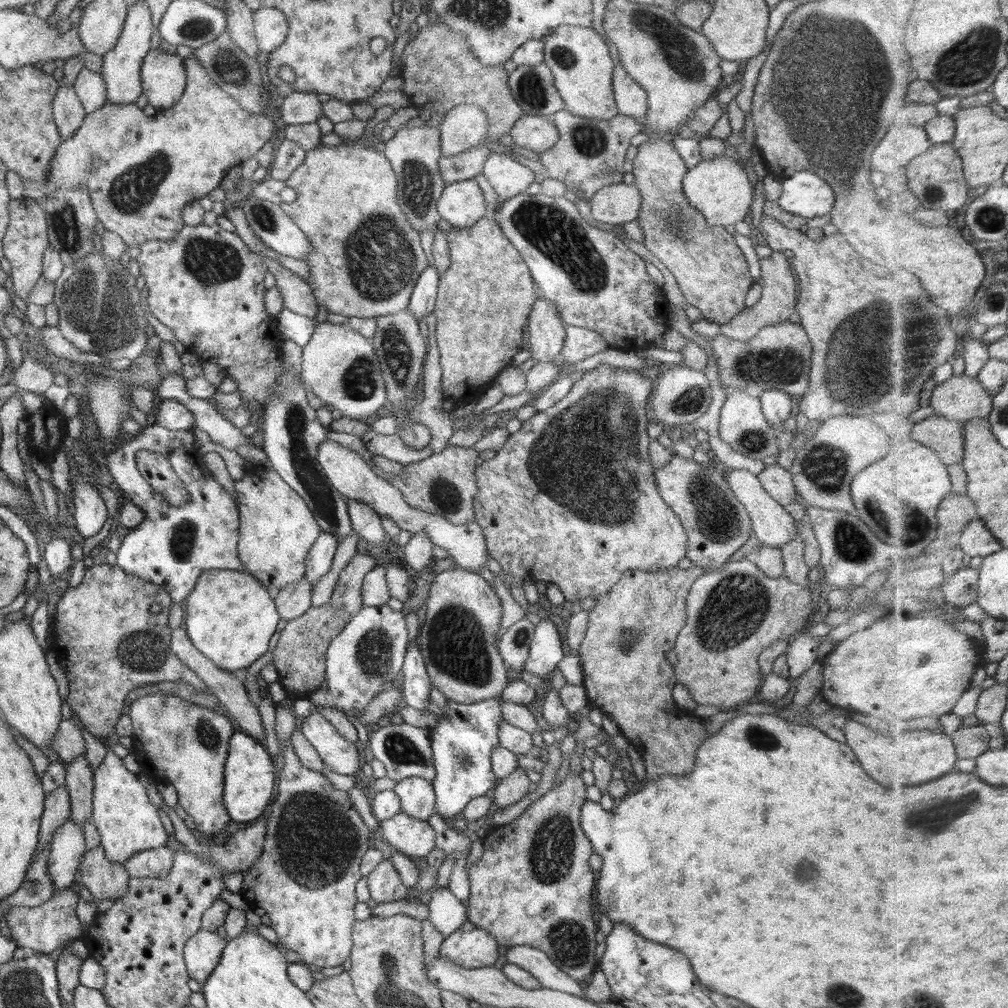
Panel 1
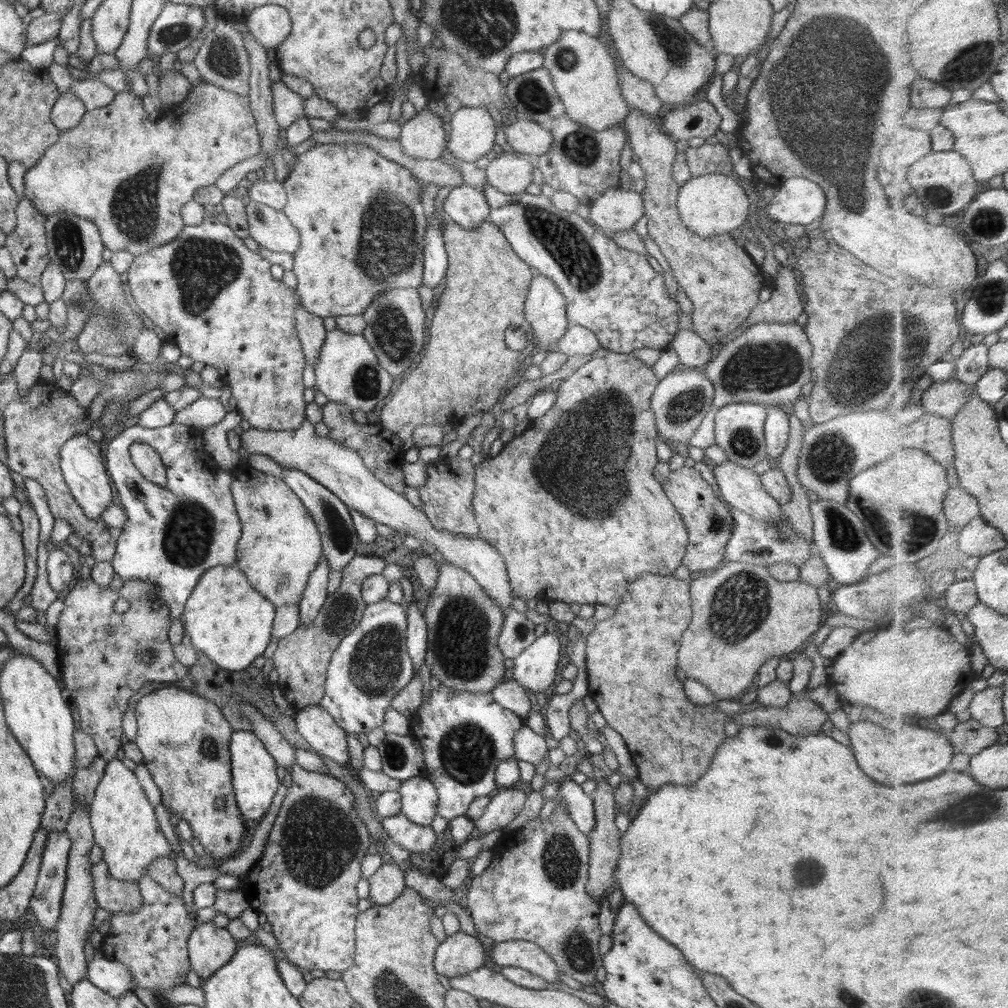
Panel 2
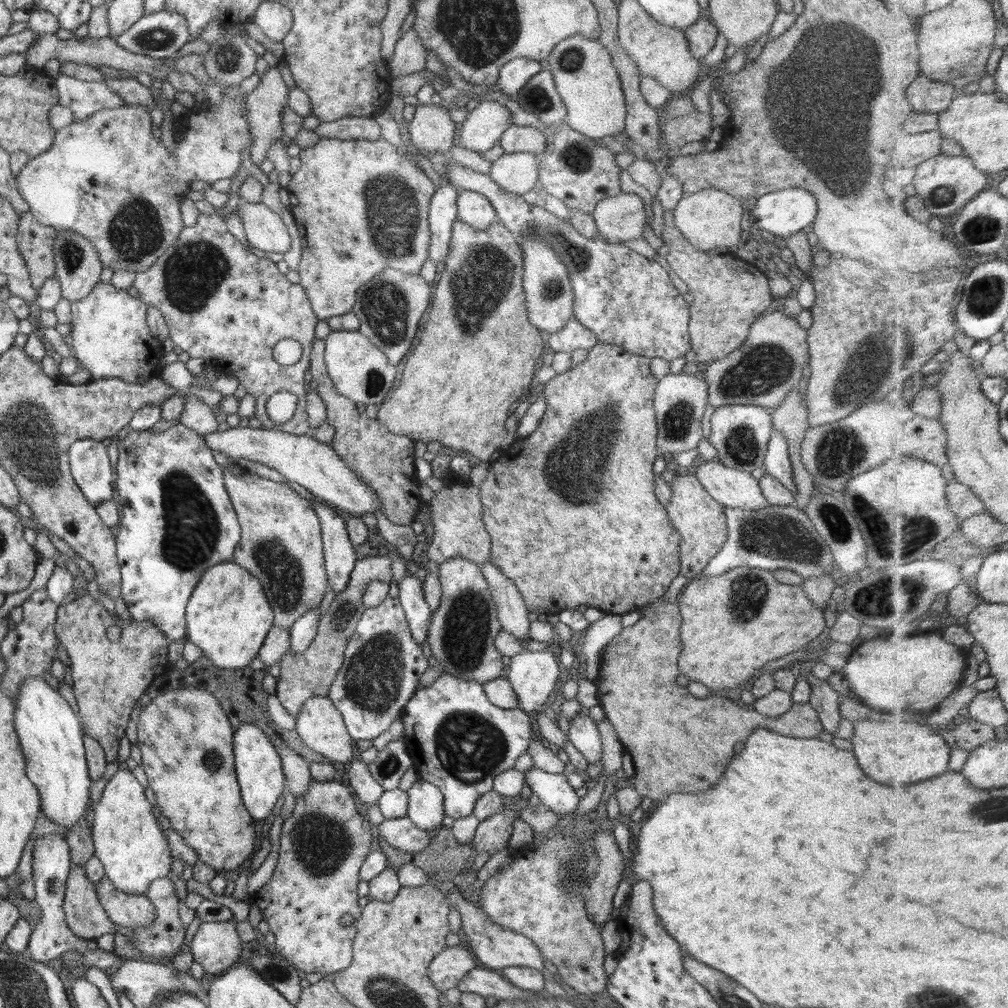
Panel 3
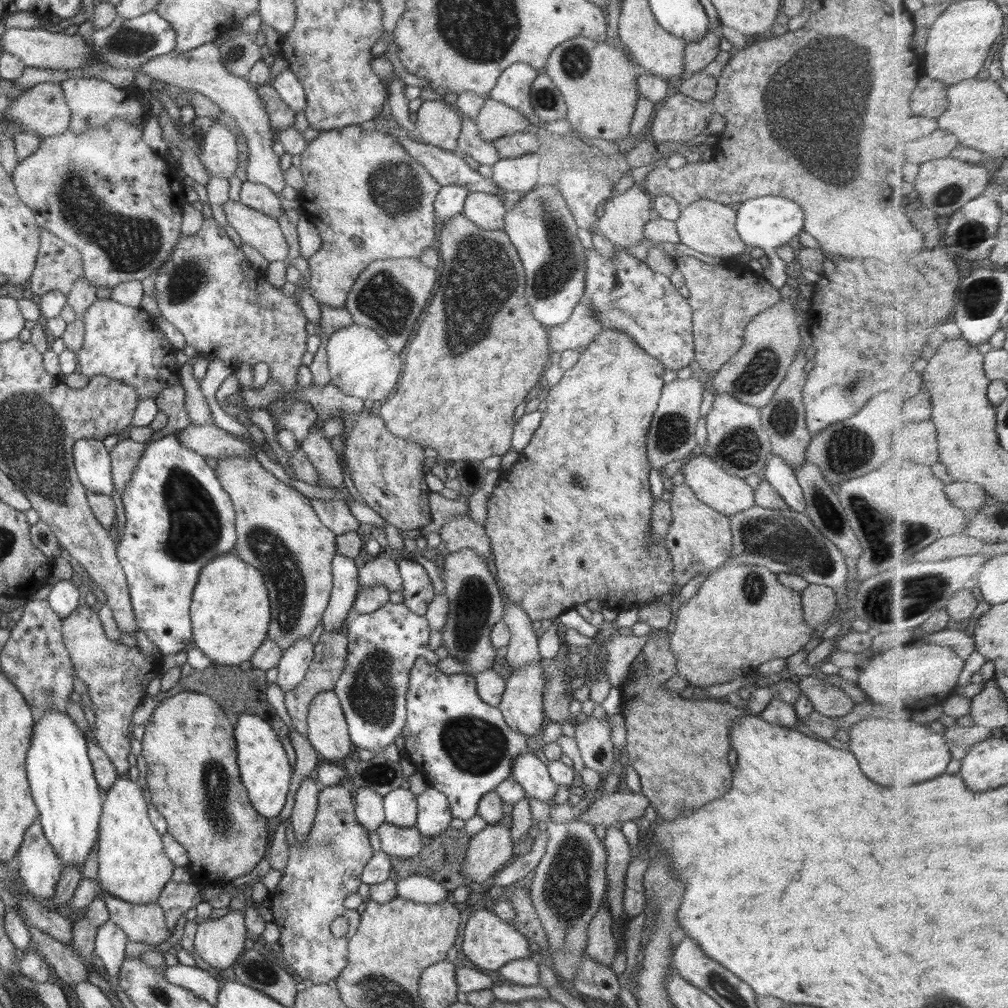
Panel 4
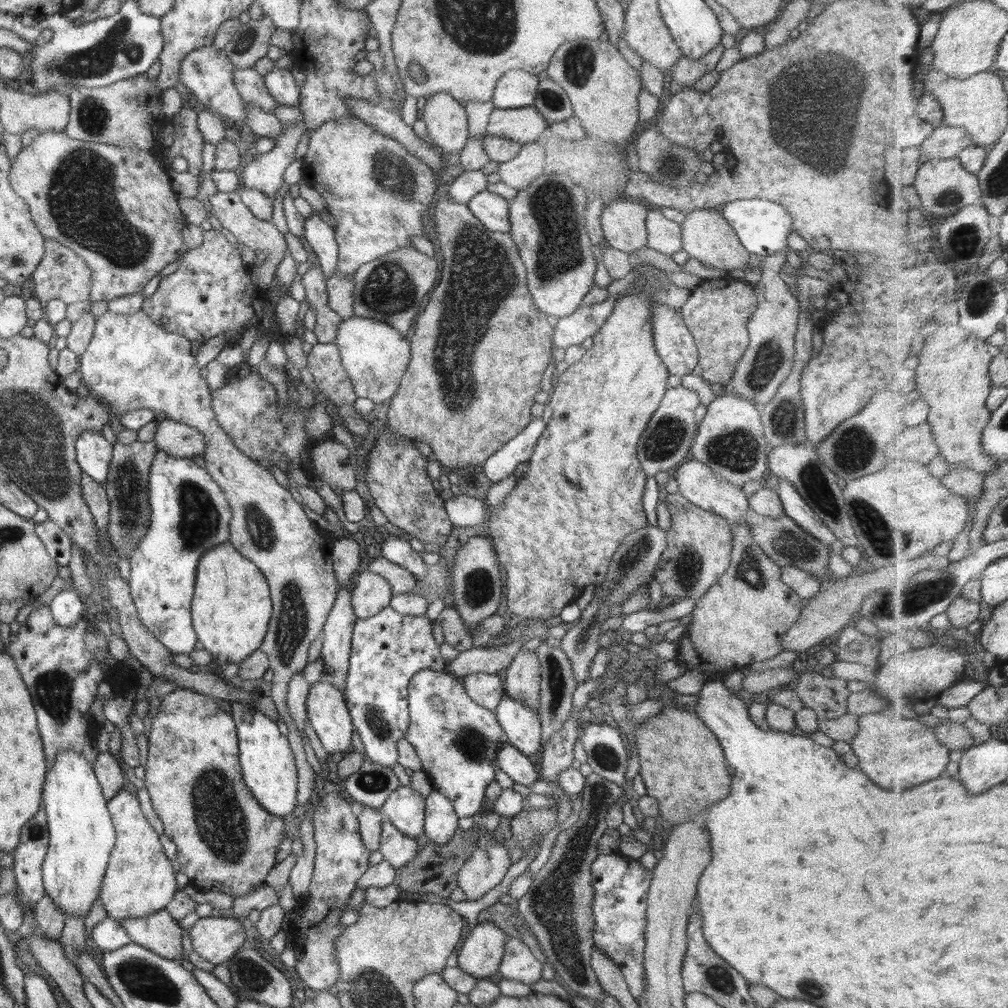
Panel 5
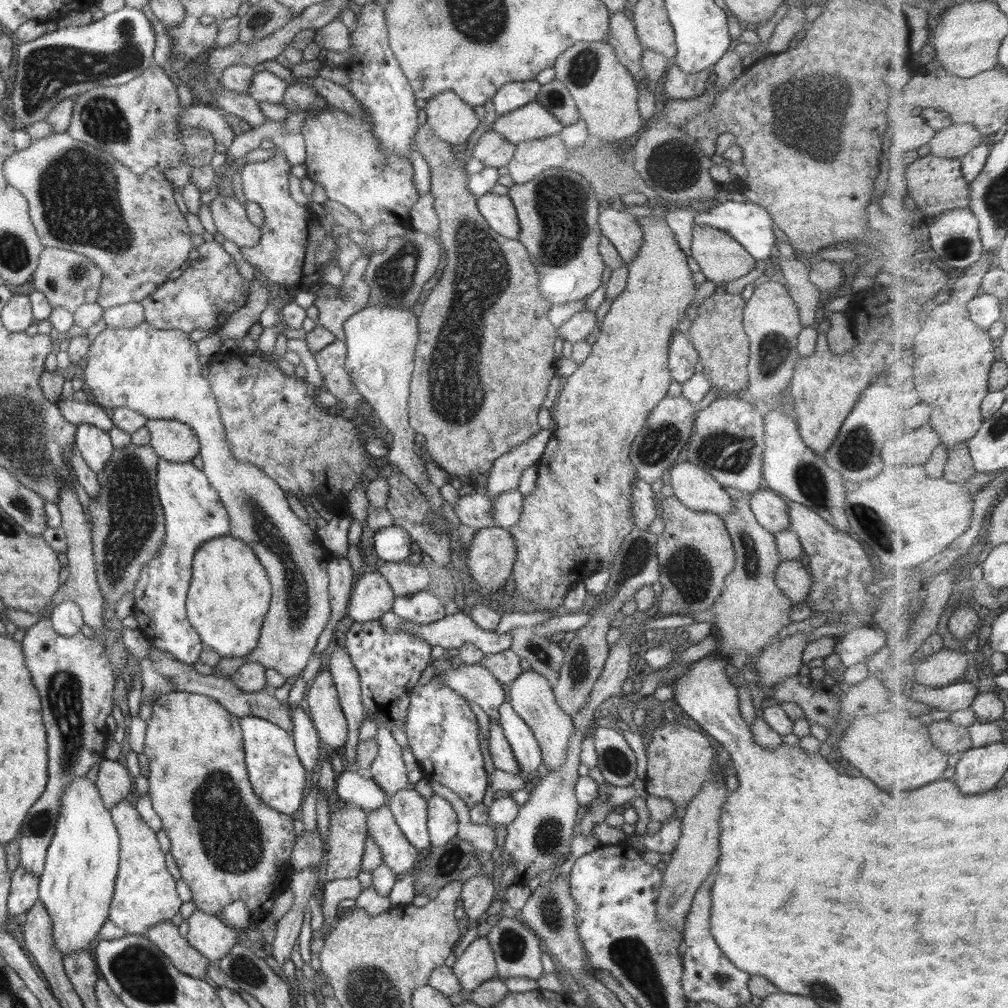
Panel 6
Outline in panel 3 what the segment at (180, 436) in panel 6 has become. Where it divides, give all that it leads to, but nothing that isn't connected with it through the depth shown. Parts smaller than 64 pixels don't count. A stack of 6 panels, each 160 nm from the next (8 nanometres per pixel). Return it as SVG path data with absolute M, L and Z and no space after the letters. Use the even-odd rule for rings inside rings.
M253 423L248 427L230 427L223 432L216 430L205 434L204 440L210 450L219 450L236 460L246 458L274 468L286 480L297 482L315 498L325 500L348 514L373 515L375 510L379 510L381 502L373 487L361 480L331 445L320 443L309 433L296 436L278 429L268 430Z

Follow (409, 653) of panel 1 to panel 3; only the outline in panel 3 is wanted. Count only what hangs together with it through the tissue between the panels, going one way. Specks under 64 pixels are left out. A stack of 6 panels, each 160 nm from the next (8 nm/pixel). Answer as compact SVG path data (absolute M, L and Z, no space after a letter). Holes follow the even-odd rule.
M407 573L397 584L400 587L398 600L404 610L408 628L415 643L418 643L421 648L421 644L427 640L432 619L431 609L424 598L422 582L416 576Z

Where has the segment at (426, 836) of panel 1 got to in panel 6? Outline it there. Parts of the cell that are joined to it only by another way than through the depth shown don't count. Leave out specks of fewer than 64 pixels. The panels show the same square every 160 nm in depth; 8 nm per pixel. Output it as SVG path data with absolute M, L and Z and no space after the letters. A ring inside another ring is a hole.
M389 805L370 810L367 833L379 846L383 863L399 877L412 871L415 862L422 855L402 834Z

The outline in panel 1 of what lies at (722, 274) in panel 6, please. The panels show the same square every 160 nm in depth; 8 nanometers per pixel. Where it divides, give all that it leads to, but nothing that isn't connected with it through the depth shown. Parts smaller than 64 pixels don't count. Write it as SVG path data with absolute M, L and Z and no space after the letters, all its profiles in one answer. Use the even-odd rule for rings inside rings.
M725 154L702 160L694 168L687 169L683 178L683 191L690 205L702 213L708 224L723 227L743 220L750 211L754 196L754 188L742 164Z

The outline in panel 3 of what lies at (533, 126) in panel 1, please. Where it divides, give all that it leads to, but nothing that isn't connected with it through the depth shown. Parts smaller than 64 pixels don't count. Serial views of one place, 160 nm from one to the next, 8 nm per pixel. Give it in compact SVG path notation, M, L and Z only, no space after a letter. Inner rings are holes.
M512 124L502 134L499 144L505 153L529 152L542 157L550 147L549 135L530 126Z

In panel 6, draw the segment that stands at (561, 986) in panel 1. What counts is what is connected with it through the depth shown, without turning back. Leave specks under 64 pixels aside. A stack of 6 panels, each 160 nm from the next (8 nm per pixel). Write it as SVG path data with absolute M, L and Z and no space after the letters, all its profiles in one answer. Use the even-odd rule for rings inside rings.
M485 936L477 937L457 958L451 969L461 982L462 996L469 1000L477 986L498 977L489 940Z

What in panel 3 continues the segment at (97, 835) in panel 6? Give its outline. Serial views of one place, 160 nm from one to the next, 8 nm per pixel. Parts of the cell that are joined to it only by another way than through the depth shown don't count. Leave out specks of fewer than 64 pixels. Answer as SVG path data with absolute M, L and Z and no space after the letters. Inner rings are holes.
M26 676L20 685L20 693L14 698L14 728L16 729L22 752L26 761L26 774L30 782L38 789L41 817L47 817L53 823L69 832L85 816L90 795L92 779L89 777L82 728L73 708L38 676Z

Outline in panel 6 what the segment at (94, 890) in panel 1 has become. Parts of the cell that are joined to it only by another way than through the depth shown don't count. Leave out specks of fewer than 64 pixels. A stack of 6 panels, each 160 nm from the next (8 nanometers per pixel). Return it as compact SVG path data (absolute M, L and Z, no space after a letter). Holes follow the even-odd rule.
M170 920L155 924L144 936L150 939L180 972L200 980L206 978L209 960L178 933L178 927Z

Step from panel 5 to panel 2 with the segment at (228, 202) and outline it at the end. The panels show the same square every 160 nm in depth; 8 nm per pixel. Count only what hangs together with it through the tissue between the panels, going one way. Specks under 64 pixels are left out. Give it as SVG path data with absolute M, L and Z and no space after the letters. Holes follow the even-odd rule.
M245 200L250 235L259 246L293 255L300 244L300 234L284 215L266 204Z

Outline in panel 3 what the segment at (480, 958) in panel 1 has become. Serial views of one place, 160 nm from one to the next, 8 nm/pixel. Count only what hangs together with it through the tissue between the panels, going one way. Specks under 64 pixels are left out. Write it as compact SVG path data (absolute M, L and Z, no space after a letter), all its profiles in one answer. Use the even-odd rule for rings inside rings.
M458 944L442 949L427 968L428 978L440 992L456 988L470 970L476 967L468 949Z

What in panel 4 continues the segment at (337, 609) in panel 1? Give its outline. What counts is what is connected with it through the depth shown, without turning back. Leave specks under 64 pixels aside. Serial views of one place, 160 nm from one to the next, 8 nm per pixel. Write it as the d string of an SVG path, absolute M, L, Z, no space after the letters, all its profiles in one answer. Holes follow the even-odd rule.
M374 557L358 570L359 588L384 586L388 591L402 591L402 578L392 558ZM354 611L350 612L344 625L342 625L336 633L328 633L324 631L324 633L320 635L318 643L316 643L313 648L313 659L311 660L307 673L304 675L304 679L296 684L294 691L284 693L284 702L288 714L292 718L296 732L299 732L302 736L307 736L308 734L307 712L309 704L320 692L333 691L334 686L336 686L337 681L340 679L340 675L346 664L348 646L346 634L348 634L348 621L355 616L358 616L358 613Z

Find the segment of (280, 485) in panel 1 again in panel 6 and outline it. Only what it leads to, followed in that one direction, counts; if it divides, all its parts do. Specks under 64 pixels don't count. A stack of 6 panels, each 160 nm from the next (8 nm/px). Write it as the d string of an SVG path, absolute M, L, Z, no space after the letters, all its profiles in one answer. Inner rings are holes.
M143 320L134 328L107 326L100 332L89 346L88 363L81 377L84 379L90 401L94 404L106 408L128 407L148 419L177 420L192 428L201 446L199 453L204 464L202 472L229 512L229 534L248 544L248 548L252 549L266 570L272 586L270 608L262 624L257 645L244 658L247 662L263 664L265 669L274 668L287 680L302 674L310 656L314 654L318 638L330 622L327 568L334 557L324 548L315 531L308 526L308 522L299 519L290 509L285 492L273 478L266 476L257 466L234 458L225 437L225 428L215 396L208 379L200 373L201 367L197 342L192 341L188 333L176 329L160 330Z

